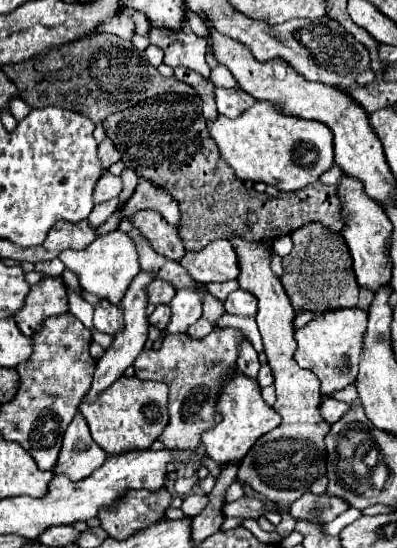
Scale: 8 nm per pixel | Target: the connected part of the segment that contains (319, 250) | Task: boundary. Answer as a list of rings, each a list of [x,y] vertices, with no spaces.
[[[320,223],[304,225],[292,231],[294,249],[288,257],[282,259],[286,275],[280,279],[290,303],[296,311],[334,311],[334,309],[350,309],[358,303],[358,283],[352,271],[352,257],[348,253],[348,245],[340,233],[332,233],[328,227]]]

